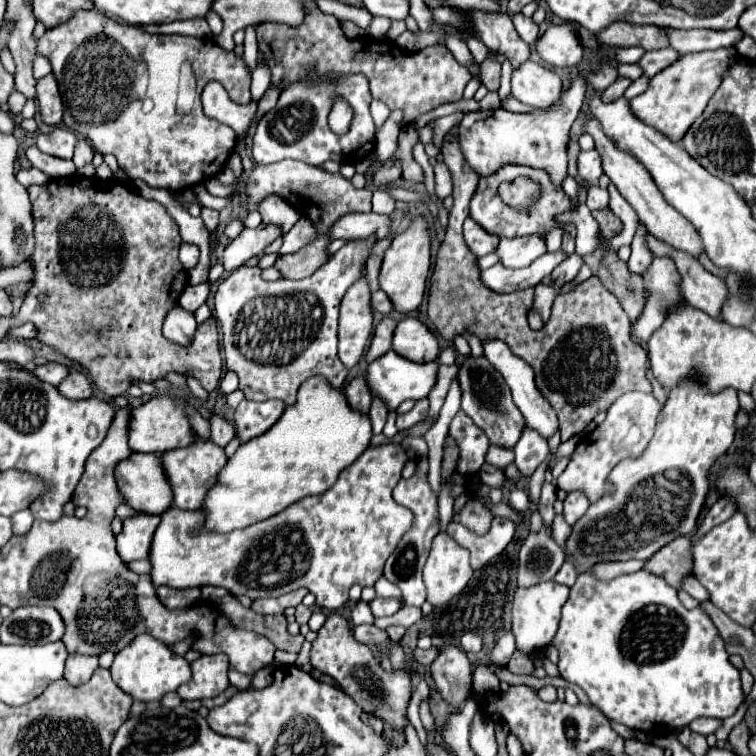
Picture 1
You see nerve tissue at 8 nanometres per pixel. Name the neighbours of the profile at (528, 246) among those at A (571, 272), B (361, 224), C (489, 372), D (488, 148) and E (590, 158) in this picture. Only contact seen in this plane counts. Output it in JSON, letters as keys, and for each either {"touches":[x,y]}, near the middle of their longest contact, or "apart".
{"A":"apart","B":"apart","C":"apart","D":"apart","E":"apart"}

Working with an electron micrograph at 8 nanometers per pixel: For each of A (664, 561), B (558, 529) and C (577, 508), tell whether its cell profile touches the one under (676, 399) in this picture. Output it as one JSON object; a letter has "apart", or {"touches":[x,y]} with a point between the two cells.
{"A":{"touches":[668,543]},"B":{"touches":[566,537]},"C":{"touches":[581,516]}}

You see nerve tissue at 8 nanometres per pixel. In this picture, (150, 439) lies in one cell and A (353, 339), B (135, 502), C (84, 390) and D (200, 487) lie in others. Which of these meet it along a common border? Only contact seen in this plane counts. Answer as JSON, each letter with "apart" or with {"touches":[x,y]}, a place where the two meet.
{"A":"apart","B":{"touches":[146,452]},"C":"apart","D":{"touches":[180,447]}}

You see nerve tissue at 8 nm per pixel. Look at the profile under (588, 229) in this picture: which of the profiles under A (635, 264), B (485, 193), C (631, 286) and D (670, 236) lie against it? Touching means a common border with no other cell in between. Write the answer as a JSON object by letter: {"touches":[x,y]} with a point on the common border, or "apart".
{"A":"apart","B":{"touches":[559,214]},"C":{"touches":[593,248]},"D":"apart"}

